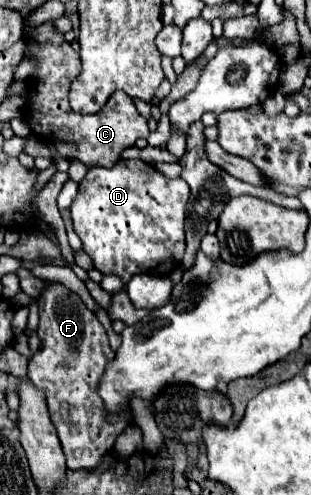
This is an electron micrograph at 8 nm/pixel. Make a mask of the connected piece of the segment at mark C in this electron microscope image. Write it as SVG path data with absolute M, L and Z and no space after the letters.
M44 23L36 29L24 27L24 39L28 41L26 57L38 59L38 69L34 77L30 79L34 97L40 97L40 113L24 113L24 121L30 123L32 133L40 139L48 141L60 141L70 139L78 143L78 159L90 167L94 165L114 165L120 159L120 153L126 147L132 147L136 139L148 137L148 125L146 119L136 111L132 99L126 93L112 93L112 97L106 101L104 109L94 115L80 115L74 113L68 105L68 89L70 83L80 75L80 59L78 53L64 41L64 35L54 31L52 23Z

